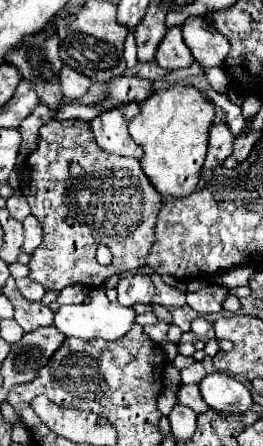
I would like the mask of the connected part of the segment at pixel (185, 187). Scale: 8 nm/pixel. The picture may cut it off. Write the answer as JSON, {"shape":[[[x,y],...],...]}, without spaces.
{"shape":[[[174,84],[166,90],[156,90],[146,98],[140,114],[132,118],[128,128],[134,142],[144,150],[140,164],[158,194],[184,198],[198,188],[212,120],[214,106],[194,86]]]}

